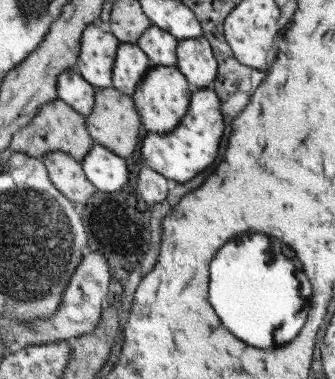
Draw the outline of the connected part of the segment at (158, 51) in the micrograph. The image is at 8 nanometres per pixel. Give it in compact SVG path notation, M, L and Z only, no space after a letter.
M151 25L138 39L138 46L154 66L177 66L178 39L167 30Z

